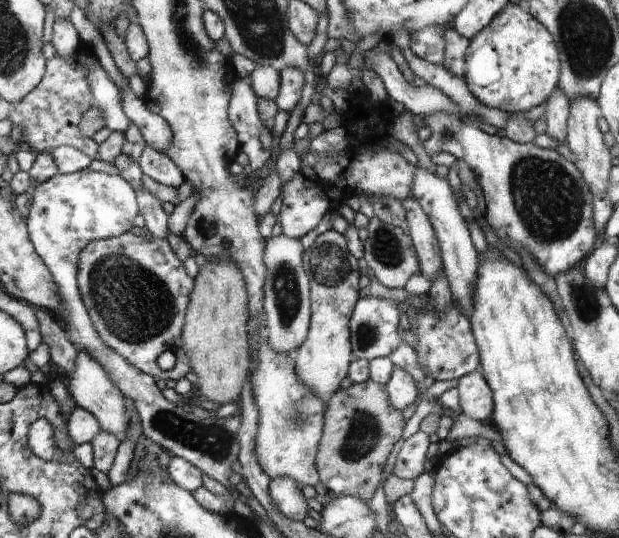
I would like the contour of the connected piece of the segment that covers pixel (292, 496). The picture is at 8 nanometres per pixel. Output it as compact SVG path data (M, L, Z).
M290 476L271 479L269 494L274 508L280 510L282 516L286 516L288 520L300 522L308 516L308 504L302 492L298 490L297 481L292 480Z

